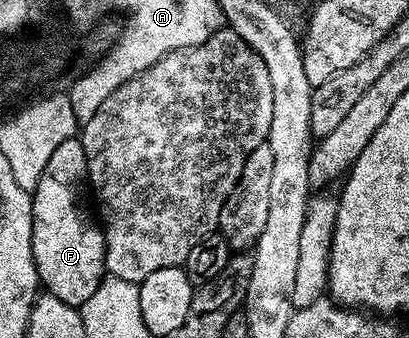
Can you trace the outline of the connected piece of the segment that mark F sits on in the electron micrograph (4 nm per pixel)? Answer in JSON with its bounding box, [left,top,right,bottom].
[32,137,106,308]

